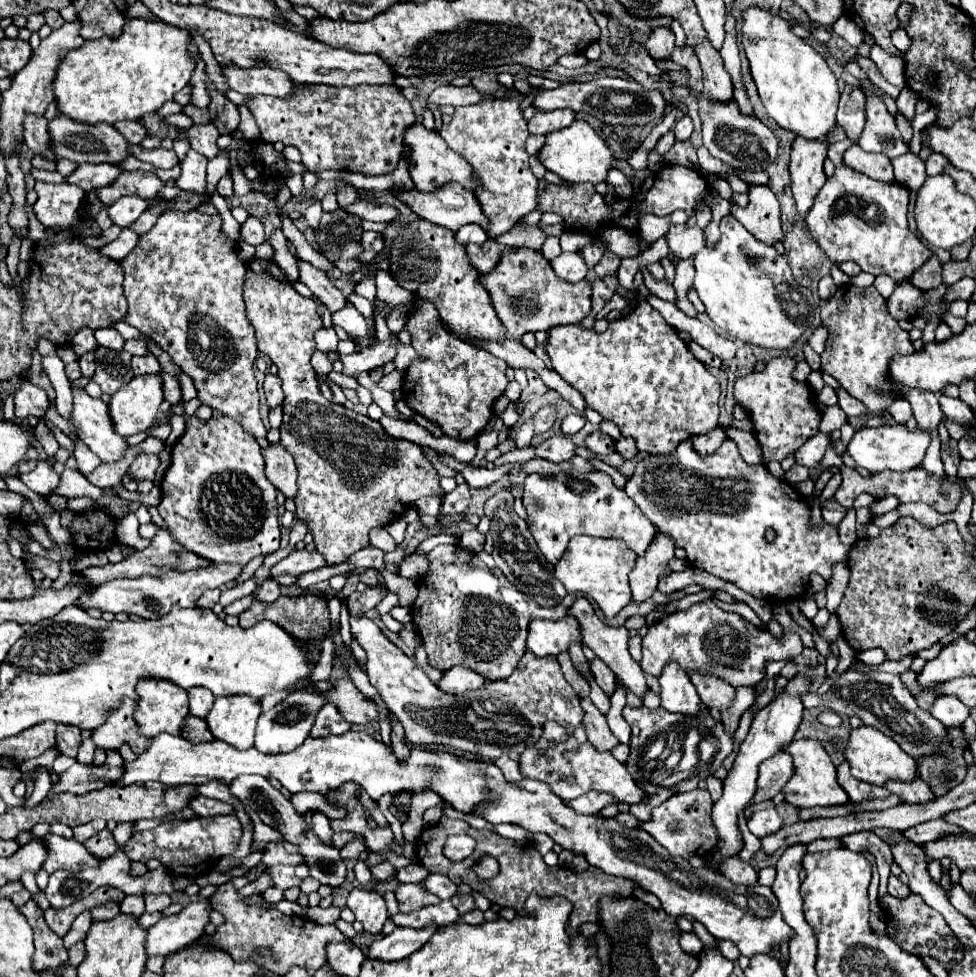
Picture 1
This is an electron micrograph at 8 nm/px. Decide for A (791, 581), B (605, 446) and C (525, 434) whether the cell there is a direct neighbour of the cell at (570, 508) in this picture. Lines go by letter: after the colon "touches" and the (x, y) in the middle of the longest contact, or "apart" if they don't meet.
A: touches (639, 509)
B: apart
C: apart

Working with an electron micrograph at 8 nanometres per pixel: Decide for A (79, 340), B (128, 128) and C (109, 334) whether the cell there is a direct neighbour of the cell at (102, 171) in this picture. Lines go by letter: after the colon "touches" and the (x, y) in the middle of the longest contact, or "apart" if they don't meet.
A: apart
B: apart
C: apart

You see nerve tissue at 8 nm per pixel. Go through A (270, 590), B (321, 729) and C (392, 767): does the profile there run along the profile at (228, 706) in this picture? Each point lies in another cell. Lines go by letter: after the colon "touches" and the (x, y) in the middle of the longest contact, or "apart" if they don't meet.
A: apart
B: apart
C: touches (233, 746)

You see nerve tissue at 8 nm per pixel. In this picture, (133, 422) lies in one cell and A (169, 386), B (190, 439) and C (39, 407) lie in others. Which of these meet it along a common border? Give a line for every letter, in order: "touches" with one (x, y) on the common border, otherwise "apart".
A: touches (161, 386)
B: apart
C: apart

